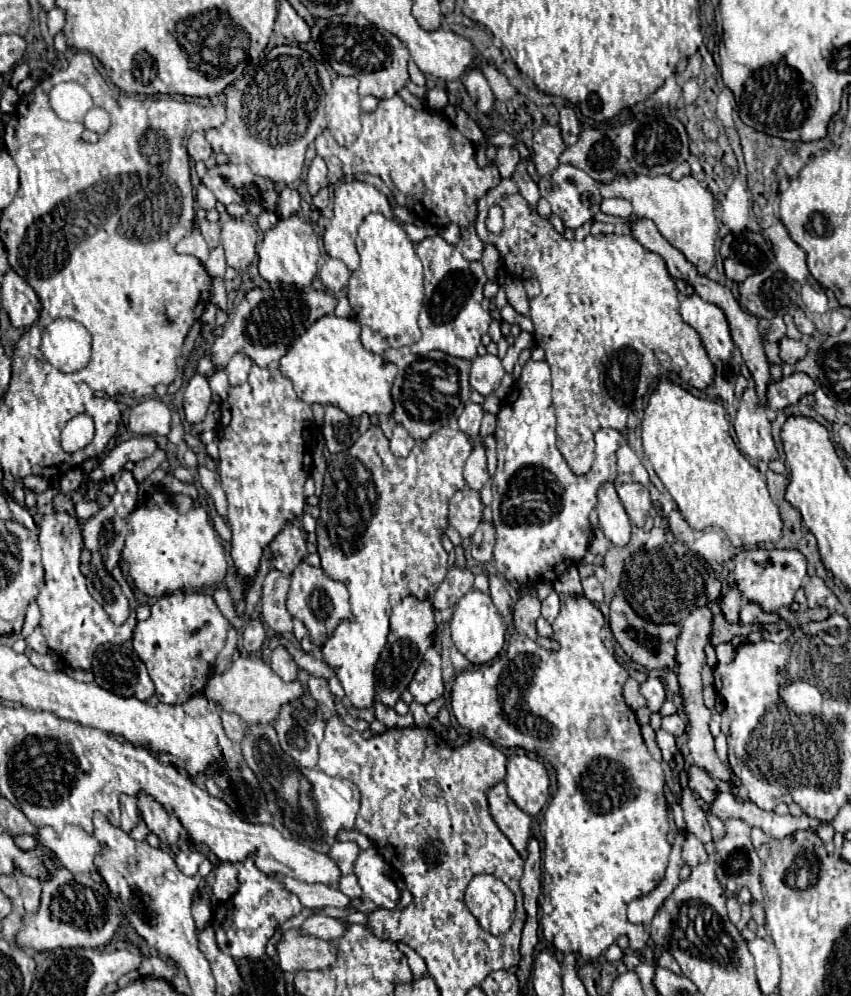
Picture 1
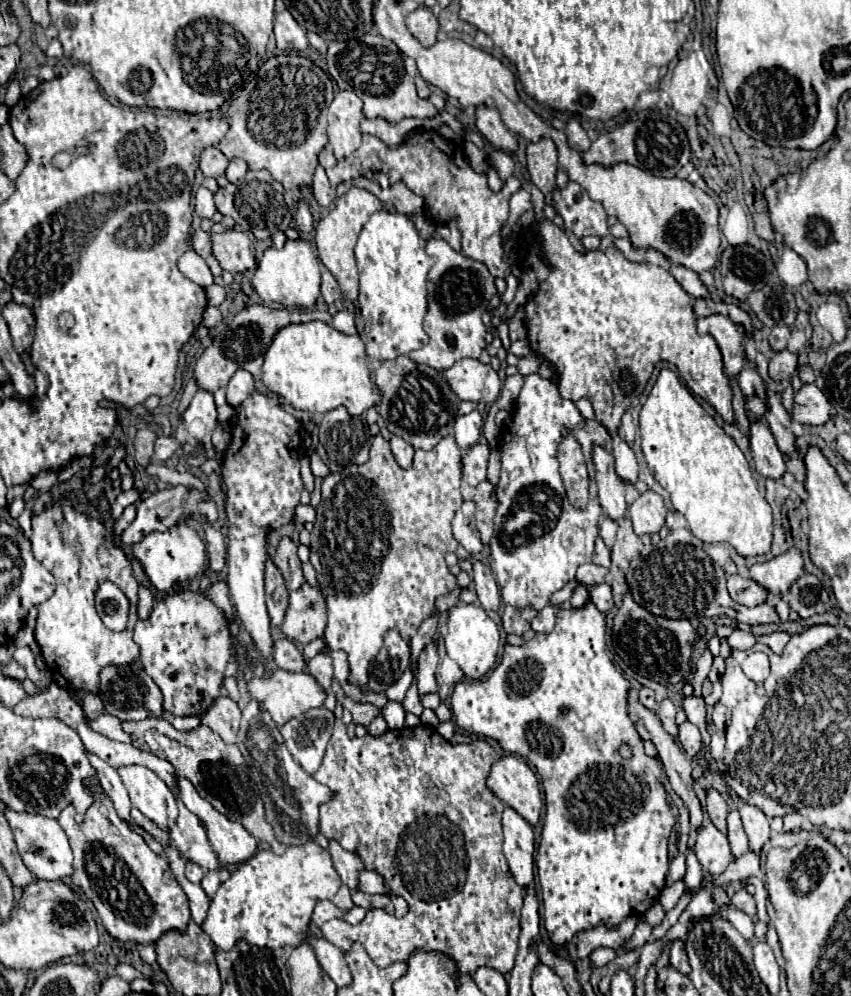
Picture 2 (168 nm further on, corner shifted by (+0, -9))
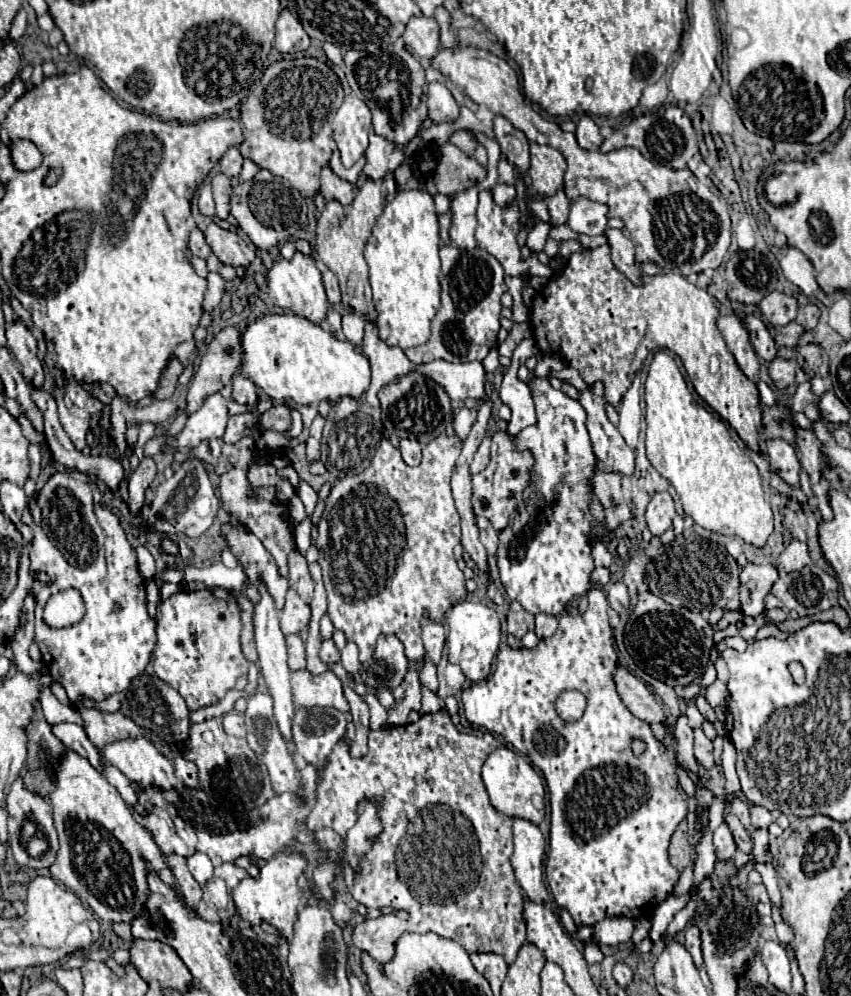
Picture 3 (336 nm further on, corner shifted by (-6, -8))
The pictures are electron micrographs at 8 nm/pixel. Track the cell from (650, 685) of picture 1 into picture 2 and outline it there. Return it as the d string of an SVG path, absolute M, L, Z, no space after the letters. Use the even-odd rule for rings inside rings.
M662 699L658 701L658 707L654 709L662 727L670 733L670 735L678 735L678 725L674 723L674 717L676 717L676 707L670 699Z

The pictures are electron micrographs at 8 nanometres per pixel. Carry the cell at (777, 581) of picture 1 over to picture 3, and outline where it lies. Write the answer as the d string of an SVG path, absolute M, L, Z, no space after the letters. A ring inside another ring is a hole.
M792 540L776 560L778 568L782 568L784 572L802 570L810 562L812 562L812 558L810 558L810 552L808 552L808 544L800 542L800 540Z

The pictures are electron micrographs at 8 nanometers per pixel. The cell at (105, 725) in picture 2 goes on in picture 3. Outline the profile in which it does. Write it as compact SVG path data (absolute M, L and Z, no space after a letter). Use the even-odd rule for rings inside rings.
M50 688L42 690L42 714L46 722L50 724L60 724L60 722L74 722L74 724L84 724L78 710L72 706L64 706L58 702L58 698L50 692Z

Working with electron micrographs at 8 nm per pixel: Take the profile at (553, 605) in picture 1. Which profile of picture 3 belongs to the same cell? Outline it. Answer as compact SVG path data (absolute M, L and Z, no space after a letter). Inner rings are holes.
M538 614L536 616L536 636L538 638L550 638L558 628L558 618L552 614Z

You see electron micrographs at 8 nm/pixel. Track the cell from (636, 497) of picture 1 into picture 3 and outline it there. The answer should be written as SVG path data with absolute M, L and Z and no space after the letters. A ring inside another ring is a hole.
M656 492L646 508L646 522L654 536L662 536L668 528L672 528L672 518L676 516L674 500L668 492Z

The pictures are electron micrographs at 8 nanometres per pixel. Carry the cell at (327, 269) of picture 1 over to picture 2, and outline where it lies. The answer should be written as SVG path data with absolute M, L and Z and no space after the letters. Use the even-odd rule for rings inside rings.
M322 269L322 297L324 297L324 301L328 305L332 305L332 303L342 299L342 291L338 287L338 281L328 269Z

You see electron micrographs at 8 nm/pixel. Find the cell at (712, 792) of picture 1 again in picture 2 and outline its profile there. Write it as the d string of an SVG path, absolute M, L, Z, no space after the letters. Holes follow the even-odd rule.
M708 789L708 797L706 797L706 811L710 821L716 825L718 831L726 833L726 815L728 815L728 805L722 799L722 795L716 789Z

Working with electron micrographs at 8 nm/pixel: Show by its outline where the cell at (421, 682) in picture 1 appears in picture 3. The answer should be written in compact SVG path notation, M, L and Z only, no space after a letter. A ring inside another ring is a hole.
M422 616L422 640L428 652L428 658L438 664L440 662L440 654L444 648L444 640L446 640L446 628L440 622L434 622L428 616Z

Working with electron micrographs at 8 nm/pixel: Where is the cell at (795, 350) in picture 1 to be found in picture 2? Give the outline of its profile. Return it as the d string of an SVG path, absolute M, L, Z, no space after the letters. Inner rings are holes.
M788 349L778 351L770 357L770 377L774 381L788 379L796 371L796 367L798 367L798 355L790 353Z

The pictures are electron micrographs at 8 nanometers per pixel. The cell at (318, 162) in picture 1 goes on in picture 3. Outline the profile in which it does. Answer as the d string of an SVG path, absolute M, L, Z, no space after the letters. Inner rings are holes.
M326 166L322 170L322 188L320 188L320 194L326 198L326 200L338 200L340 204L348 206L352 200L354 200L354 186L342 178L338 178L330 166Z

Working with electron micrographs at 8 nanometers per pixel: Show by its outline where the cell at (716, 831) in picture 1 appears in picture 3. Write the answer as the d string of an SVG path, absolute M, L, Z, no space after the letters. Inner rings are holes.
M722 822L716 830L714 830L714 846L716 846L716 856L722 860L730 860L736 852L736 844L734 838L730 834L730 828L726 826L726 822Z

